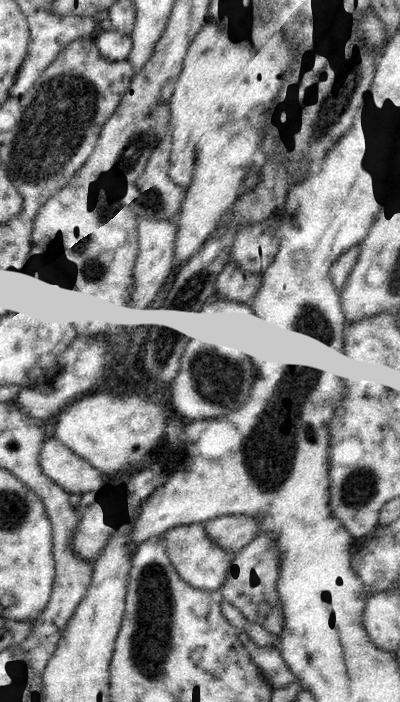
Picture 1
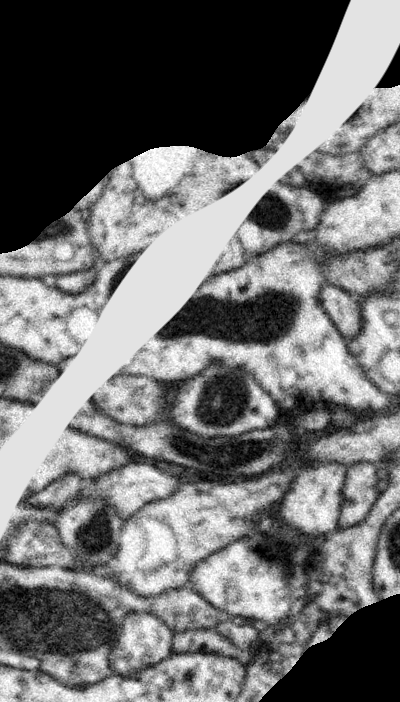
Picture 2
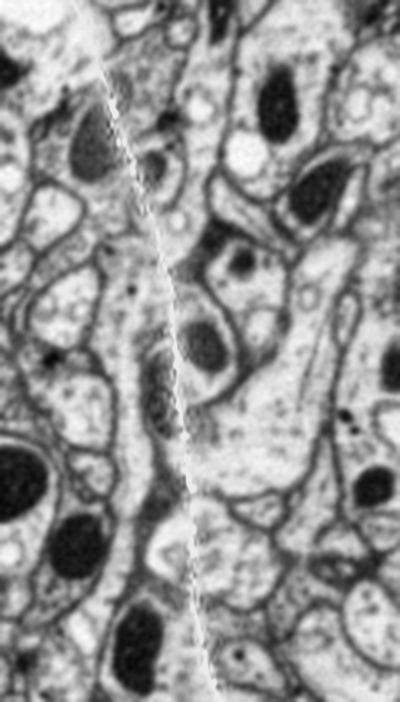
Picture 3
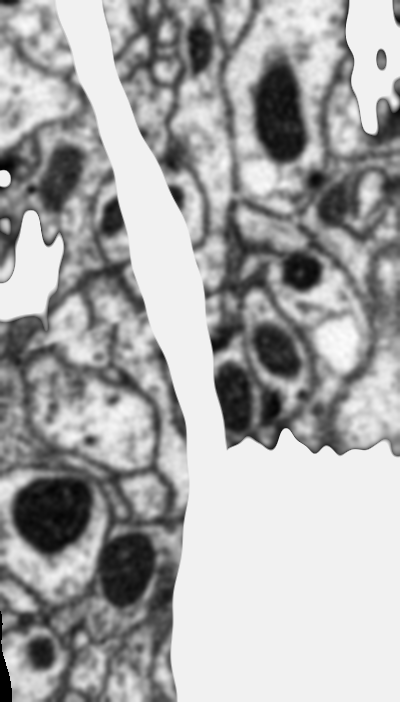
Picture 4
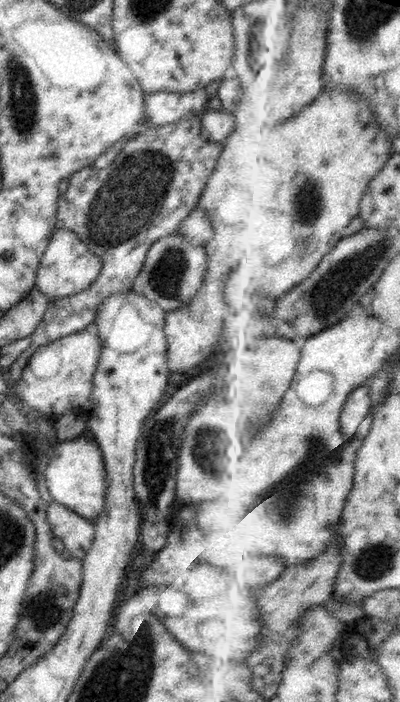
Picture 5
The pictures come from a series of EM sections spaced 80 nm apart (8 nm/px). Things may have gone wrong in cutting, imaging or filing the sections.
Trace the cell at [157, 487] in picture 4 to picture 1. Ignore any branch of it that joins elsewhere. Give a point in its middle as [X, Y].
[70, 471]

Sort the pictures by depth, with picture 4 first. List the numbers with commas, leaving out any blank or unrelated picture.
4, 3, 5, 2, 1

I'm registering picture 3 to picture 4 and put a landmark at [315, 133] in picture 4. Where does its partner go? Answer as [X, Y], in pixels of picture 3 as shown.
[309, 119]

